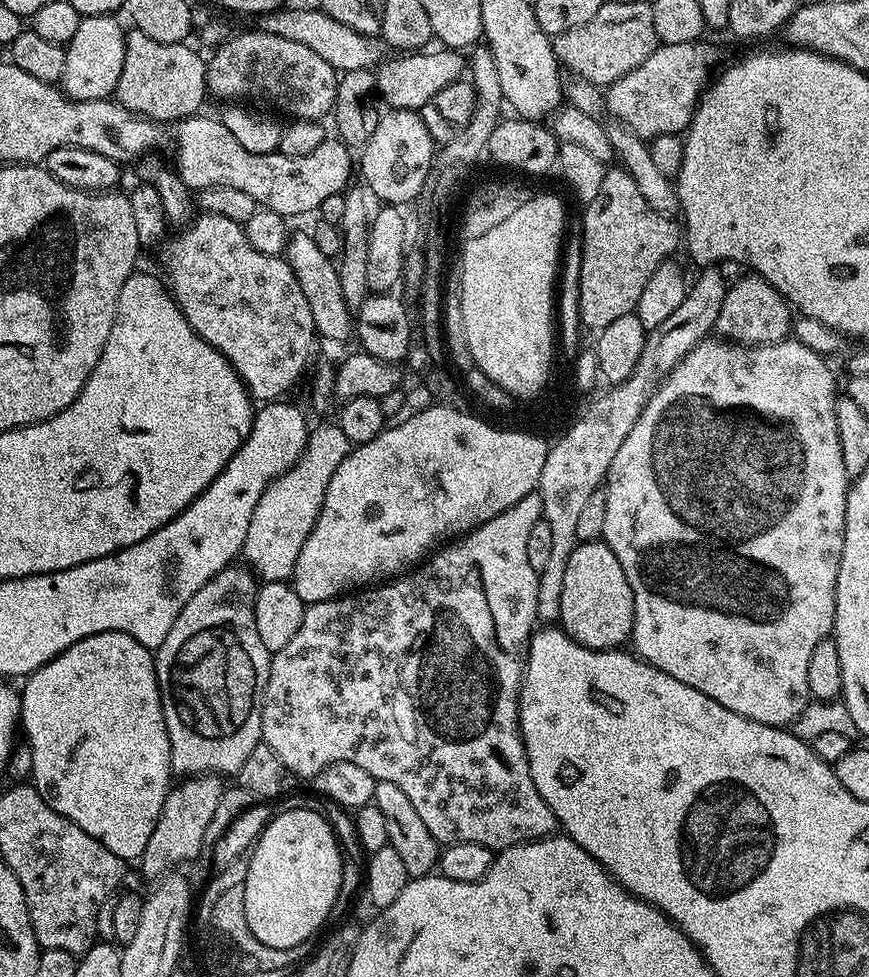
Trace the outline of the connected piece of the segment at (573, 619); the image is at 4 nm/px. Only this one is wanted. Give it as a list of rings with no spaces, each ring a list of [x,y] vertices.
[[[603,539],[577,543],[570,554],[563,579],[559,627],[582,646],[616,650],[623,645],[620,644],[623,640],[631,637],[633,622],[634,594],[630,590],[630,582],[626,582],[622,562],[614,558],[614,550],[610,550]]]

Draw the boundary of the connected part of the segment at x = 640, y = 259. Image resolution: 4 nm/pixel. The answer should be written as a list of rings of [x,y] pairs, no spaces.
[[[620,166],[605,171],[597,196],[587,201],[585,208],[588,209],[584,212],[582,227],[580,322],[585,329],[599,330],[622,318],[622,314],[636,311],[638,298],[642,298],[646,282],[650,282],[650,274],[671,257],[668,255],[679,244],[681,247],[682,232],[673,217],[658,214],[658,210],[642,198],[638,182]]]

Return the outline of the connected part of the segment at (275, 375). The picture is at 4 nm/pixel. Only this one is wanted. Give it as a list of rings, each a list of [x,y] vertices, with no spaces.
[[[205,212],[197,215],[172,241],[159,249],[160,260],[164,263],[164,268],[168,271],[167,283],[170,285],[170,291],[175,299],[176,305],[180,308],[180,313],[186,318],[186,322],[195,330],[200,337],[214,350],[218,350],[230,362],[230,366],[239,374],[241,382],[248,390],[248,395],[256,402],[276,402],[291,390],[292,386],[299,380],[300,375],[309,367],[308,355],[312,352],[312,336],[316,332],[314,326],[314,314],[310,314],[310,302],[306,302],[306,294],[302,294],[302,286],[298,286],[298,278],[294,270],[288,265],[287,259],[283,255],[267,256],[258,254],[254,246],[250,246],[250,238],[246,238],[244,225],[238,222],[230,222],[230,218],[222,218],[222,214],[210,214]]]

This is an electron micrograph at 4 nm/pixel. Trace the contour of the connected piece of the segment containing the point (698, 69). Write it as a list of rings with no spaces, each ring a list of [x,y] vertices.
[[[704,43],[660,44],[654,50],[654,54],[650,54],[650,58],[642,62],[642,66],[630,70],[630,74],[622,74],[622,78],[607,85],[602,96],[602,104],[606,112],[608,108],[609,114],[616,116],[612,118],[634,130],[634,134],[638,134],[645,142],[651,142],[655,136],[674,136],[683,133],[696,112],[696,105],[704,95],[705,87],[713,75],[712,67],[716,64],[715,50]]]

